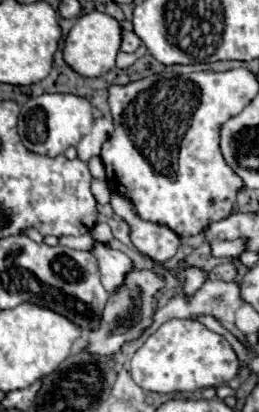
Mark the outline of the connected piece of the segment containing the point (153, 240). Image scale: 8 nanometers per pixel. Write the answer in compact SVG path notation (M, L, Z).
M112 193L110 205L112 205L114 213L120 215L130 225L132 243L136 245L138 251L148 253L156 261L166 261L166 259L174 257L178 243L180 243L180 237L172 229L168 229L166 225L144 221L134 211L134 205L118 193Z

